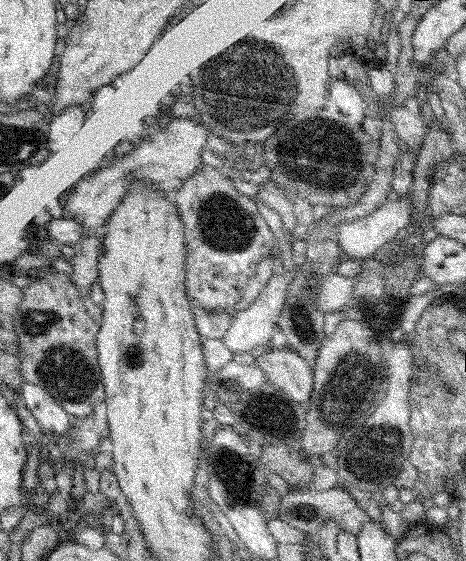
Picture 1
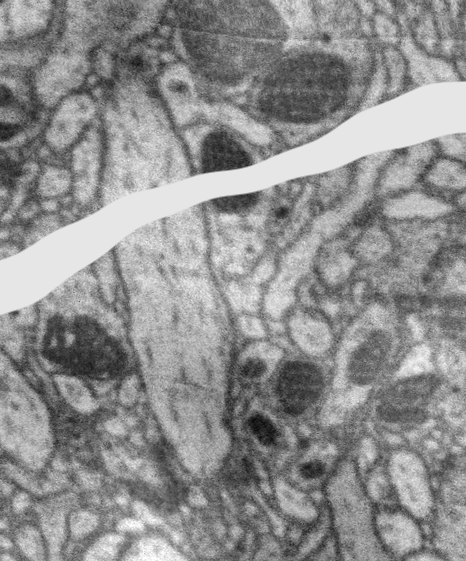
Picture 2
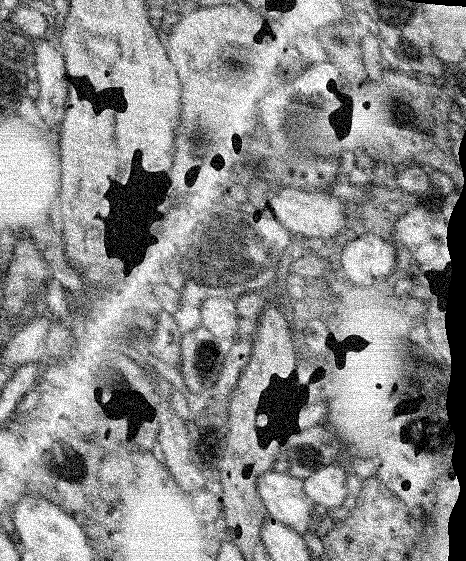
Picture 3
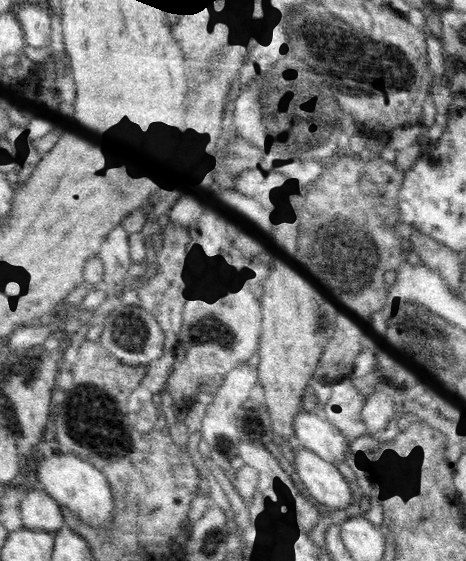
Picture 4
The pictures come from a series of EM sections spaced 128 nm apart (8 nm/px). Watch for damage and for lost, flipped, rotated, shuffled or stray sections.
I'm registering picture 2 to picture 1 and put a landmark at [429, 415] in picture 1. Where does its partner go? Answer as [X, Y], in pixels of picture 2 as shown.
[465, 364]

